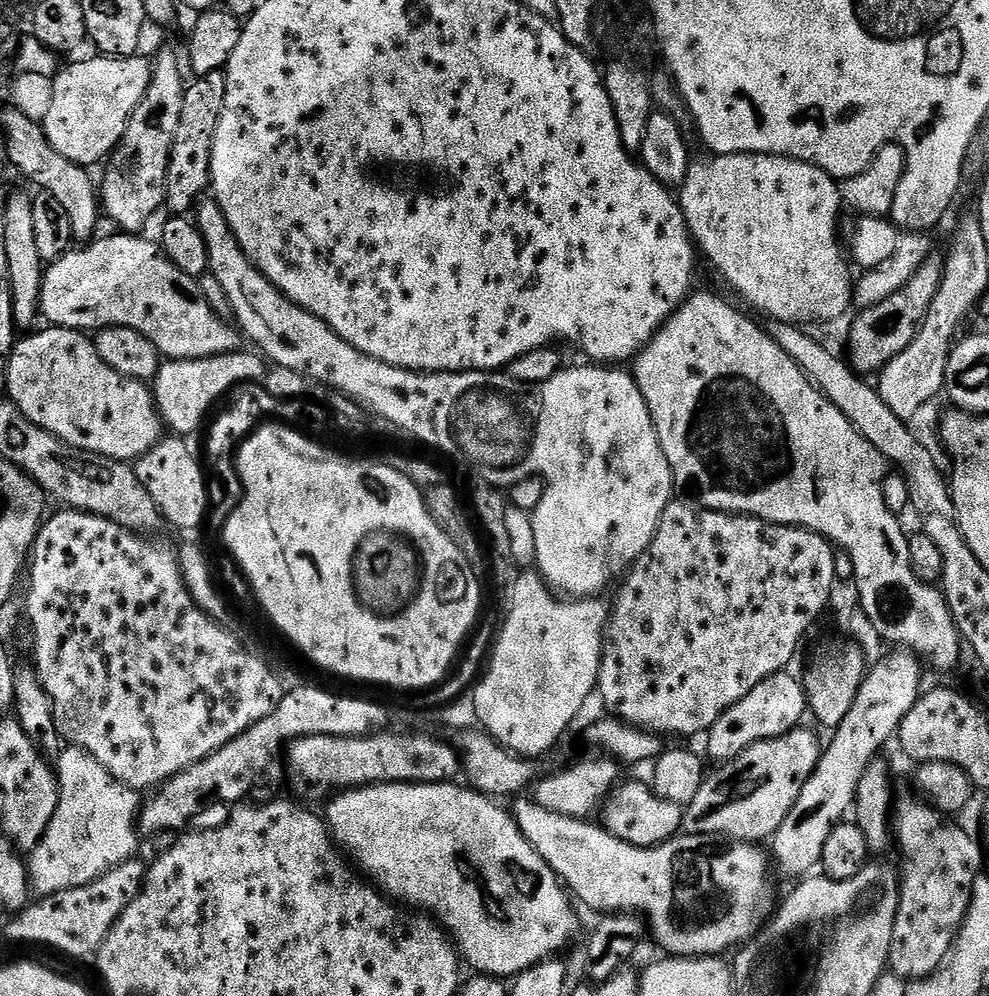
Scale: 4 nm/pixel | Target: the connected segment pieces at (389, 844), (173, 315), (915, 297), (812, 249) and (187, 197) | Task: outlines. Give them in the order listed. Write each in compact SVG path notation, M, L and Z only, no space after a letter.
M445 782L443 784L369 784L366 788L349 788L331 797L330 803L332 805L328 808L326 823L335 843L357 865L360 863L372 875L370 877L371 883L381 893L387 894L397 901L405 900L405 902L400 902L405 905L413 904L416 907L413 909L427 910L431 913L447 929L451 939L458 945L459 955L467 963L469 960L476 967L477 973L497 978L515 978L526 969L549 959L553 954L560 954L560 951L575 938L576 931L580 928L580 920L576 917L575 910L572 909L573 897L562 887L562 881L557 876L556 871L533 850L530 842L526 842L526 838L520 833L519 826L512 819L511 811L504 809L503 812L496 805L499 803L495 799L489 798L471 787L459 788L458 785L459 783L456 782Z
M140 234L115 235L105 240L93 239L87 246L69 250L60 260L51 261L45 267L40 291L40 316L48 319L49 325L77 330L138 330L150 338L161 357L168 360L205 360L211 356L225 356L241 347L241 333L225 317L218 315L210 302L206 302L197 277L182 274L182 270L166 258L163 248L155 239L143 240L145 237Z
M943 255L928 256L924 265L918 270L918 274L914 274L914 278L910 278L910 282L906 282L906 286L902 286L898 294L890 294L886 302L861 308L855 313L856 321L848 332L848 353L846 353L846 359L853 372L879 373L881 368L888 365L894 358L898 358L898 354L902 354L902 350L906 350L910 342L914 342L916 329L926 318L926 310L930 310L930 302L934 302L934 294L938 294L943 269Z
M886 144L883 148L880 149L879 152L873 157L873 161L871 164L868 165L868 168L864 172L859 172L856 176L845 177L840 183L837 182L835 177L832 177L820 167L815 167L813 164L810 163L803 163L801 160L791 160L789 156L757 156L754 152L739 152L738 154L730 154L729 156L717 156L713 155L711 158L712 160L696 160L693 159L691 163L688 165L688 172L684 175L682 183L679 185L678 188L678 203L680 209L682 210L682 214L684 215L684 220L688 223L688 232L692 236L692 239L699 251L702 253L703 259L704 256L706 259L709 260L710 263L716 267L716 272L718 275L721 276L722 279L725 280L726 283L729 284L730 287L733 288L734 291L737 292L738 295L741 296L742 299L745 300L746 303L749 304L752 308L757 308L760 312L765 312L768 315L768 318L772 320L781 320L783 324L795 324L797 326L809 326L808 324L820 324L823 320L836 320L839 318L840 315L843 314L844 311L847 310L849 307L850 309L853 307L854 304L854 276L851 276L848 273L848 264L849 261L847 260L845 251L841 250L840 244L838 242L838 236L836 234L836 222L838 220L838 214L840 212L840 206L843 200L852 208L854 208L856 213L865 217L881 217L891 213L892 207L894 206L894 202L896 201L897 195L900 191L900 183L904 180L904 170L906 167L906 157L904 155L904 149L900 147L899 144Z
M223 71L211 72L195 79L194 82L184 92L182 116L178 120L170 162L167 164L167 182L164 186L165 207L171 209L173 215L187 215L197 205L198 199L209 189L213 138L217 132L222 106L225 105L226 84Z

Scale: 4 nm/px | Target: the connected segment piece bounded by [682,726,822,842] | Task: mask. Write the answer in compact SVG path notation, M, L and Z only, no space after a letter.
M797 726L792 731L782 734L773 740L763 740L754 746L750 746L740 756L727 761L724 768L717 776L709 775L704 781L702 790L684 809L684 823L682 825L685 833L693 836L706 836L717 838L725 836L728 842L768 842L776 835L776 831L782 826L786 814L798 802L798 794L802 794L802 786L814 774L814 770L820 761L822 751L822 740L815 736L805 726Z

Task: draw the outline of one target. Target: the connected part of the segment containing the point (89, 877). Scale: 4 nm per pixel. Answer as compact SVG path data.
M65 747L55 757L54 771L60 782L58 806L46 834L26 860L28 883L37 897L86 886L137 855L138 813L142 807L137 789L118 782L98 758L81 748Z

